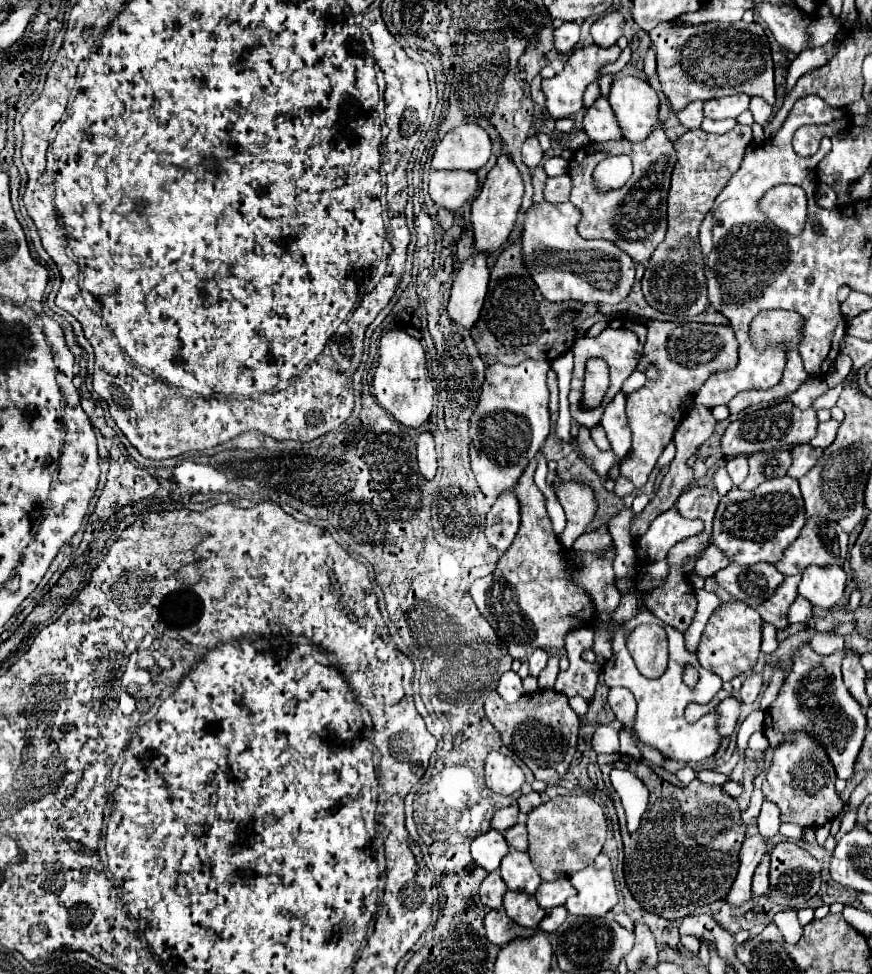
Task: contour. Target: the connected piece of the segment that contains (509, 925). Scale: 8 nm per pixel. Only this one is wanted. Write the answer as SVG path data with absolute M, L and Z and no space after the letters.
M489 910L489 914L485 916L485 930L487 930L489 942L497 946L503 946L515 938L527 938L535 934L535 930L517 928L517 924L509 920L505 910Z

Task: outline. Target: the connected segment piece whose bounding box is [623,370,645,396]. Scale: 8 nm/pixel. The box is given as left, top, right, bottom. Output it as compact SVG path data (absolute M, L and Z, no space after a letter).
M635 370L635 372L629 376L629 380L623 384L623 394L629 396L633 390L639 390L639 388L643 386L643 382L645 382L645 380L643 380L643 374Z

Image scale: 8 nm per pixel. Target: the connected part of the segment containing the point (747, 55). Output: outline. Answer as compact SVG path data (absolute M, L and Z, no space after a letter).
M661 22L657 28L649 32L651 44L657 54L657 74L665 96L671 102L671 110L679 112L685 104L693 100L711 100L721 96L733 94L747 94L747 96L761 96L767 104L775 104L775 82L773 82L773 60L767 36L759 24L675 24L675 22Z

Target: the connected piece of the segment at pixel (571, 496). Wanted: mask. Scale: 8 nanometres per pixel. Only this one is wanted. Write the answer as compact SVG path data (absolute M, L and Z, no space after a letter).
M567 482L565 486L557 488L557 498L567 514L567 526L559 534L559 544L565 550L571 550L573 542L585 532L587 524L593 520L597 502L591 488L581 482Z

